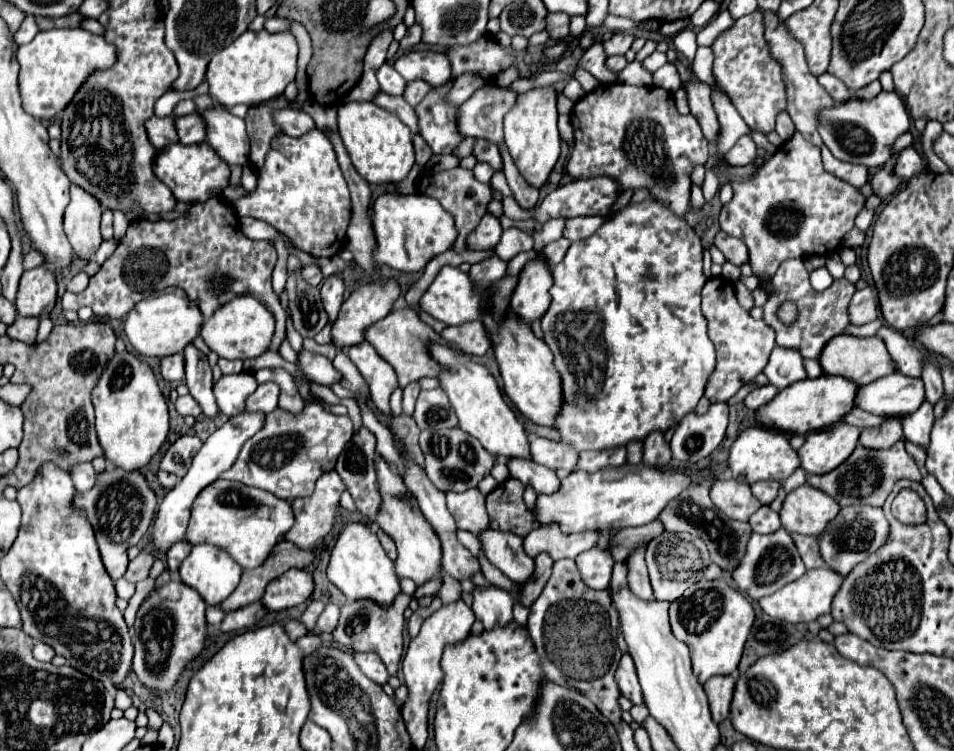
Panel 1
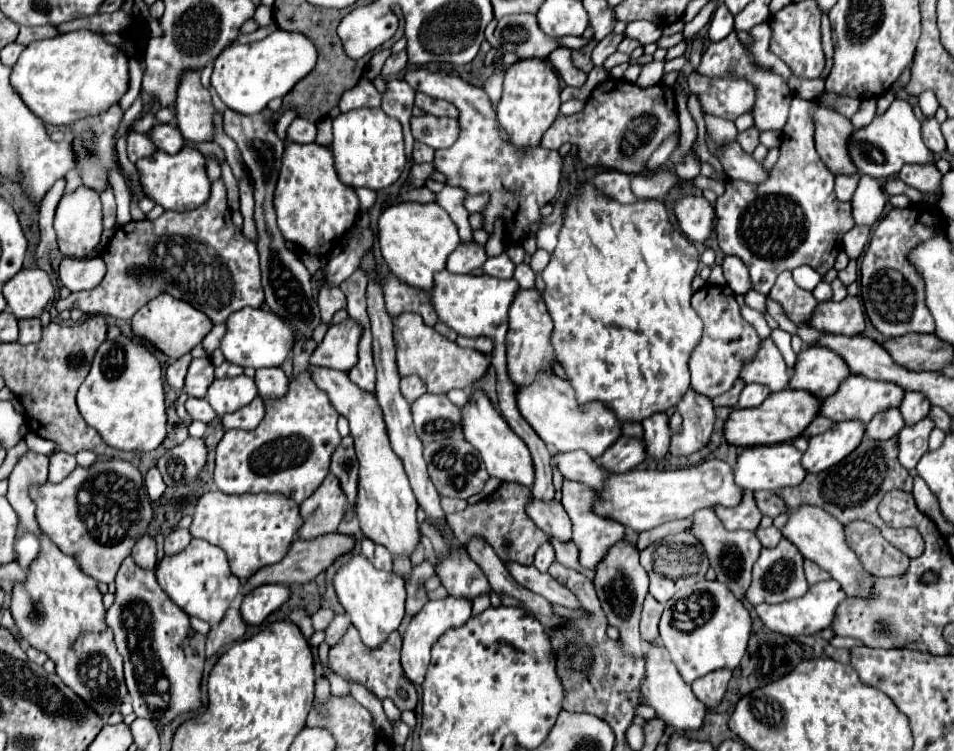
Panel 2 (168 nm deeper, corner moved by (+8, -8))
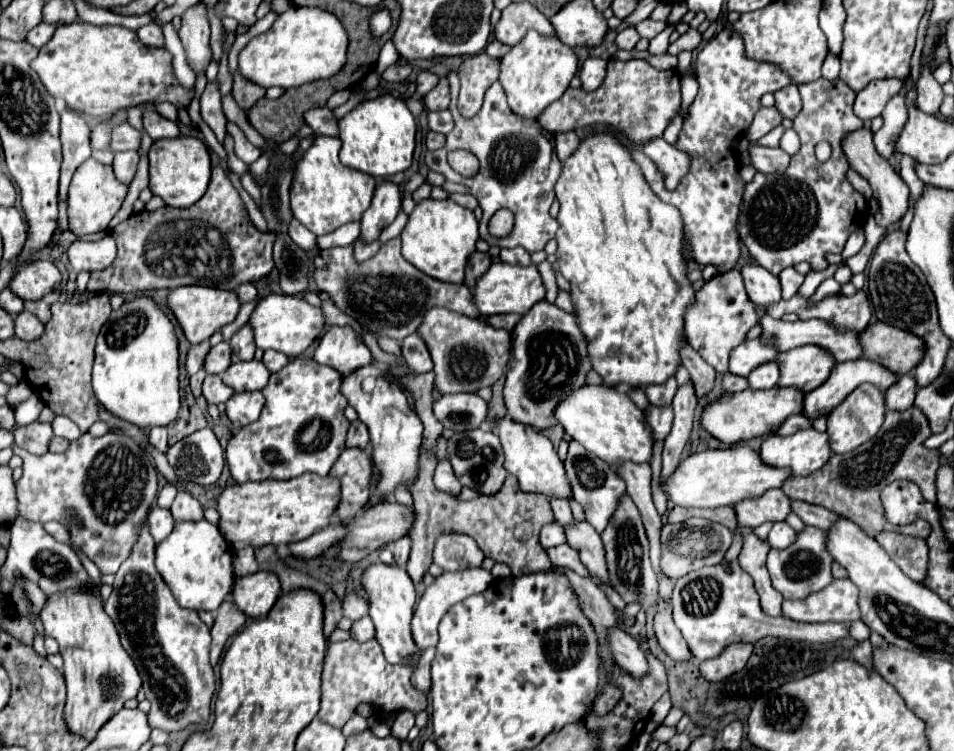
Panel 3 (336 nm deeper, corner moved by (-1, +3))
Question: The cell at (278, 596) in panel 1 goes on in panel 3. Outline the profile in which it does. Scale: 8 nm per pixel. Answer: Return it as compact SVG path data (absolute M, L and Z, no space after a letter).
M256 572L244 578L236 578L232 598L236 608L258 620L270 612L280 596L280 590L280 580L274 572Z

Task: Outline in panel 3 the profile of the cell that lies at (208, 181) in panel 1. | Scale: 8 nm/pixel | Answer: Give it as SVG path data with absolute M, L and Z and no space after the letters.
M180 136L156 140L148 152L150 160L150 190L154 196L160 196L168 206L186 208L198 202L210 182L212 162L206 144L196 136Z

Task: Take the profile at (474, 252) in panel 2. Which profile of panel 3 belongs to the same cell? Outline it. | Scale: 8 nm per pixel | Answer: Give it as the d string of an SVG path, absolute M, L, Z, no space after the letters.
M474 250L470 256L468 256L468 266L466 266L466 284L472 286L472 282L482 276L490 266L490 254L488 252L478 252Z

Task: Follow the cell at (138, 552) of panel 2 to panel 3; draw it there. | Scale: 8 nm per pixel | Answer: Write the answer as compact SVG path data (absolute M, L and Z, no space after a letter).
M154 506L150 510L150 514L148 514L148 528L150 528L150 534L152 534L156 544L160 540L164 540L172 532L172 528L174 528L174 520L172 520L170 510Z

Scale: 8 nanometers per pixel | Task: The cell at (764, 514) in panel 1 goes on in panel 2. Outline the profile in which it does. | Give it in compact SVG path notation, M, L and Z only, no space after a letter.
M759 527L755 533L757 533L757 537L759 537L759 541L761 541L763 547L775 547L781 541L781 537L783 537L777 527L769 527L769 529Z

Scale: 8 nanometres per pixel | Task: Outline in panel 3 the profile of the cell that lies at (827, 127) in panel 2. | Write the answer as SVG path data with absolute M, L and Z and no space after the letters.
M860 128L860 130L854 130L852 134L846 134L842 138L842 150L844 150L844 156L848 158L848 164L852 170L856 170L862 178L866 178L872 186L872 194L874 198L878 200L878 212L874 214L874 220L878 226L890 226L894 222L898 222L906 208L908 208L908 186L902 182L902 178L894 172L894 168L878 156L876 148L874 148L874 142L872 142L872 132L866 130L866 128Z

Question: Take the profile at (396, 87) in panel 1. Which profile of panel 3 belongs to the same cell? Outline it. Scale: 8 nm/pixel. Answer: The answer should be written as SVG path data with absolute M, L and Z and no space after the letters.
M422 70L422 72L416 76L416 80L414 80L414 84L416 84L416 92L420 92L420 94L428 94L428 92L436 86L436 82L438 82L438 76L436 76L434 72Z

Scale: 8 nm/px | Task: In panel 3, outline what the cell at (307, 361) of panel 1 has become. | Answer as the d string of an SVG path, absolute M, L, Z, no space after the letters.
M376 364L362 366L348 376L342 376L342 394L348 404L358 412L358 420L368 426L372 464L378 474L376 490L380 496L390 496L398 486L412 488L420 472L420 446L422 446L422 422L410 410L404 392L390 380L388 372Z

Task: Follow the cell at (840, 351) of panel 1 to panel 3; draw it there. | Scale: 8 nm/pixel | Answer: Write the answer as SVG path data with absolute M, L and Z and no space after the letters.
M800 346L796 350L782 352L778 366L778 386L796 386L802 392L812 392L828 380L836 362L832 362L832 354L828 354L828 350L820 350L818 346Z

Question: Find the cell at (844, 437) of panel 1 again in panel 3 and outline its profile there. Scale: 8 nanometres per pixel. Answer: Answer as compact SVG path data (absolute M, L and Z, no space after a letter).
M862 384L856 388L838 408L834 408L828 416L828 436L830 436L830 450L834 454L846 454L868 442L882 426L884 422L884 394L872 386L872 384Z

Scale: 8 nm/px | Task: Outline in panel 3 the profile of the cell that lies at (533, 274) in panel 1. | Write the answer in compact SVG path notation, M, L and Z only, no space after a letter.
M548 300L536 302L536 306L528 310L512 330L512 354L504 384L508 414L516 422L526 422L536 430L556 426L552 416L556 404L584 384L590 368L586 340L576 318Z

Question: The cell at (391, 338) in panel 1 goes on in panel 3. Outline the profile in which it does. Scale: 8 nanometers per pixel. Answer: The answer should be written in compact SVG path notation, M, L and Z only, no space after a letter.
M436 306L424 314L424 320L416 332L426 342L432 362L436 364L434 386L442 394L476 392L482 386L492 386L506 370L510 358L510 332L506 330L496 330L486 322Z

